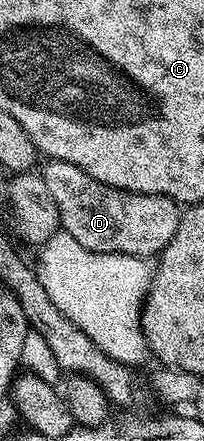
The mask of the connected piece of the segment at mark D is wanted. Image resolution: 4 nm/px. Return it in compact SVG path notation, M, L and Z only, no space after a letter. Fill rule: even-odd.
M46 160L44 164L40 175L47 183L47 191L51 191L51 199L55 199L55 207L59 207L61 229L71 239L83 243L83 247L100 253L153 259L171 243L182 214L176 201L104 185L99 179L91 179L87 171L79 171L75 163Z

